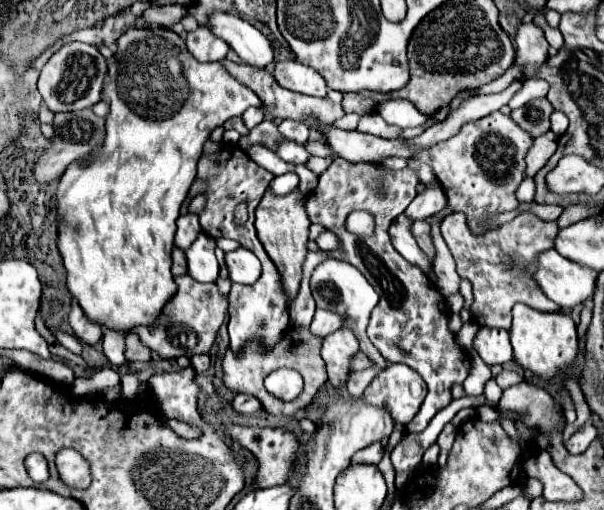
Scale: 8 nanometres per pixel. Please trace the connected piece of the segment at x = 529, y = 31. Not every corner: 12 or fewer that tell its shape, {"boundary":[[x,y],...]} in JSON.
{"boundary":[[522,22],[516,32],[516,64],[536,74],[548,58],[544,30]]}

